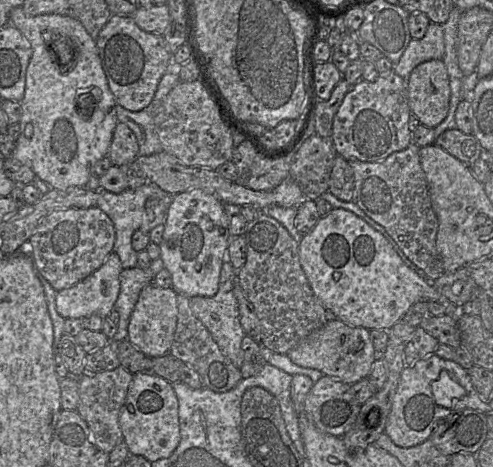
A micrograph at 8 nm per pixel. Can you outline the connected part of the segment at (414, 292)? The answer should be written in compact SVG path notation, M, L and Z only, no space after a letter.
M333 208L321 217L311 232L302 237L298 250L300 265L318 301L336 319L350 326L389 330L417 302L448 301L432 286L433 280L423 279L402 261L381 233L346 209Z

